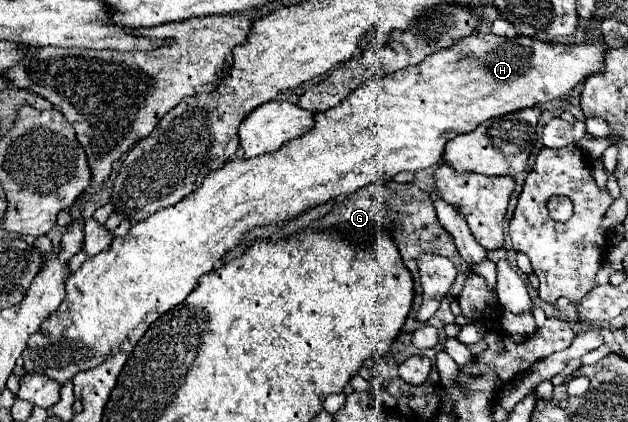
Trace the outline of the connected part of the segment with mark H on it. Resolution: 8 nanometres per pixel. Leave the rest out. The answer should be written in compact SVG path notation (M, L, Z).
M473 34L465 40L461 40L461 44L455 44L453 48L447 48L447 50L441 50L437 54L431 54L429 58L425 58L421 64L417 66L407 66L403 70L397 70L393 74L387 74L387 76L375 75L371 80L367 80L365 84L361 84L359 88L355 88L343 102L341 106L329 110L329 112L321 112L315 116L315 128L309 130L303 138L297 138L297 140L291 140L287 144L283 144L277 152L273 154L261 154L257 158L247 158L247 160L229 160L223 168L215 170L215 172L209 172L205 178L203 178L203 184L193 190L187 198L183 198L179 204L173 204L173 206L167 206L167 208L161 208L157 210L155 214L151 214L147 220L143 222L137 222L131 226L131 230L127 232L127 236L123 238L115 238L111 248L107 252L101 252L99 256L95 258L87 258L83 262L83 266L73 272L67 280L65 280L65 290L67 290L67 296L65 300L61 302L61 306L49 314L49 318L45 320L45 324L29 338L29 344L23 352L23 368L25 372L37 372L37 370L55 370L55 380L57 382L65 382L65 380L71 380L77 372L81 370L89 370L89 368L95 368L95 364L99 366L101 362L105 362L109 356L117 354L117 352L131 352L135 348L135 344L139 342L139 338L145 334L145 330L159 318L163 316L167 310L175 308L177 304L181 304L187 294L197 286L197 280L211 272L219 262L221 258L235 250L251 230L255 228L261 228L261 226L269 226L269 224L281 224L285 220L293 220L297 218L299 214L303 214L305 210L313 208L313 206L319 206L319 204L325 204L329 200L337 200L341 196L347 196L371 182L377 182L377 184L383 184L383 182L389 182L395 174L403 172L403 170L421 170L421 168L429 168L429 166L435 166L441 162L441 152L445 148L445 144L459 136L459 134L469 134L473 132L473 128L477 128L481 122L489 120L489 118L497 118L497 116L503 116L503 114L509 114L509 112L517 112L517 110L523 110L523 108L529 108L529 106L539 106L539 104L545 104L549 100L555 100L555 98L561 98L561 96L567 96L581 80L593 76L593 74L601 74L605 72L605 46L601 42L591 42L591 44L565 44L565 42L559 42L559 44L551 44L551 42L541 42L537 38L529 38L529 36L515 36L511 40L505 40L501 36L495 36L495 34Z

